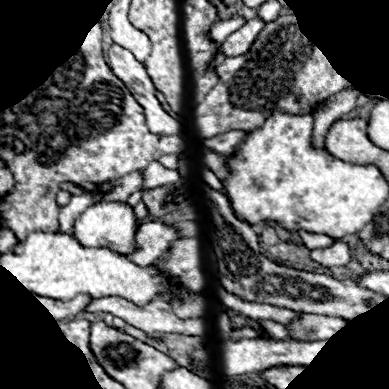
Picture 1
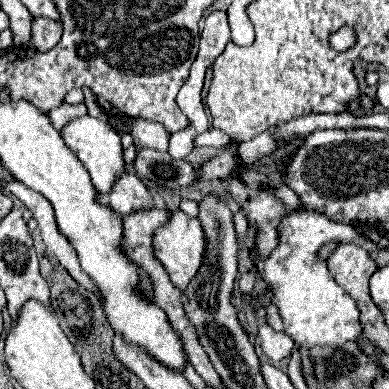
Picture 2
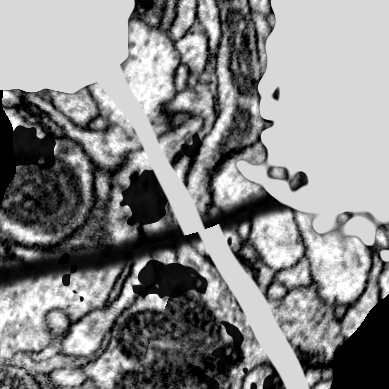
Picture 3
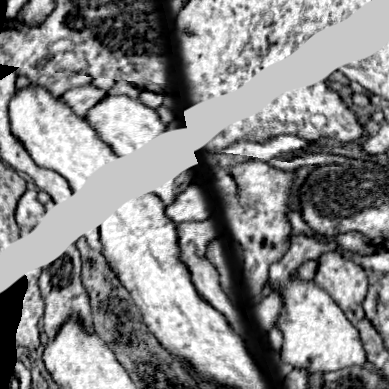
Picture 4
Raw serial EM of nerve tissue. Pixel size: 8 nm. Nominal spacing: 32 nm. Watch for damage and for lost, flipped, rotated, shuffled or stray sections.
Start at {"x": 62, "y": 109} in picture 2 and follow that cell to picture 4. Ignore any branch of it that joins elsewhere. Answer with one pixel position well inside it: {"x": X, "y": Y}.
{"x": 85, "y": 97}

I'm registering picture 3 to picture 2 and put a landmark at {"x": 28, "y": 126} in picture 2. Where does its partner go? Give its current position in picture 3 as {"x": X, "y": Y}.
{"x": 332, "y": 278}

